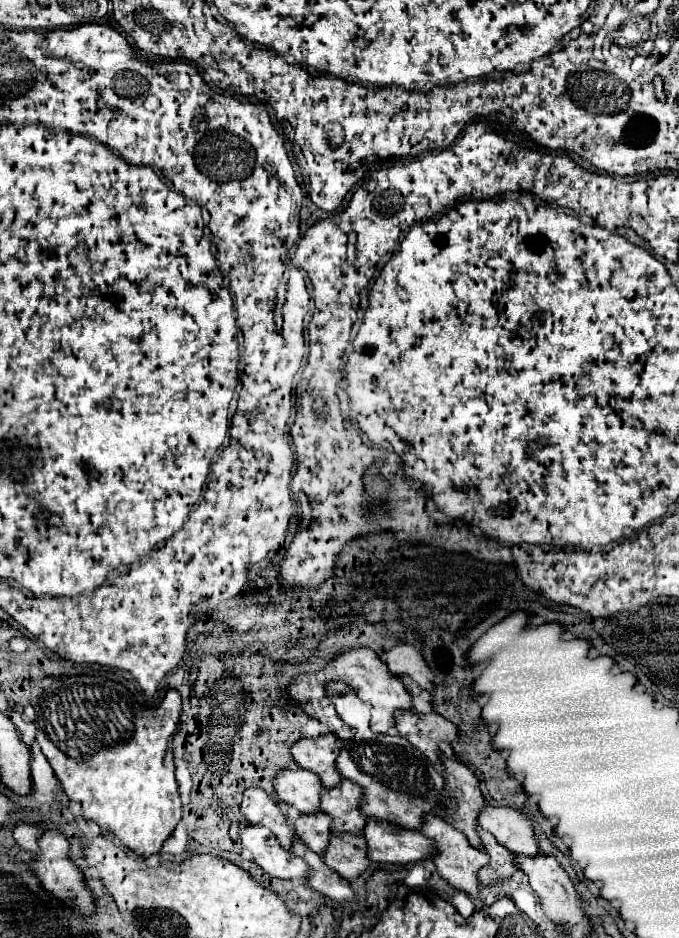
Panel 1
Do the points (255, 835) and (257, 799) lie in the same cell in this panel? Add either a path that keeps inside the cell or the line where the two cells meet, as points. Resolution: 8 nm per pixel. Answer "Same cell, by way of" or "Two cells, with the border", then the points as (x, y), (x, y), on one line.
Two cells, with the border (250, 825), (266, 826), (269, 830), (272, 830), (280, 845), (292, 853)

